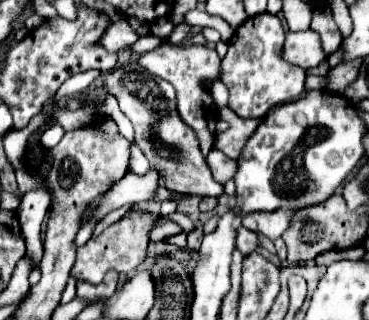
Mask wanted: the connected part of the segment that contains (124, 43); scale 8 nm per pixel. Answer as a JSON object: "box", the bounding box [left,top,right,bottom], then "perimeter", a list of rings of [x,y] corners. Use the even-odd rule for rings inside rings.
{"box":[102,20,138,52],"perimeter":[[[118,20],[114,22],[108,30],[106,30],[106,36],[102,38],[102,44],[104,48],[110,48],[112,52],[114,50],[122,50],[122,48],[128,48],[130,44],[134,44],[138,40],[136,32],[128,26],[126,20]]]}

